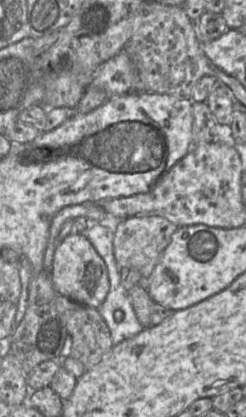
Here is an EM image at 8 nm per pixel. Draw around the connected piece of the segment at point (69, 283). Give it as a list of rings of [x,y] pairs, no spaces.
[[[70,234],[57,247],[52,265],[52,280],[58,294],[89,307],[98,308],[109,291],[106,264],[91,242],[82,234]]]

